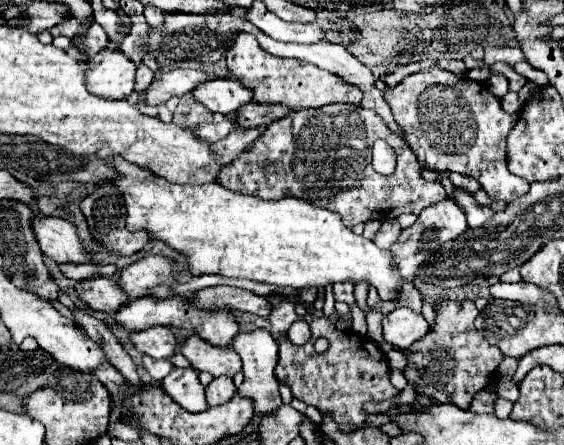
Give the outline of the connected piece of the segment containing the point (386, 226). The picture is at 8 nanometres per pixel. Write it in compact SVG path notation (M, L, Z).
M388 220L382 224L378 234L372 238L372 242L380 248L390 248L398 240L398 234L400 234L400 224L396 220L392 220L392 222Z

